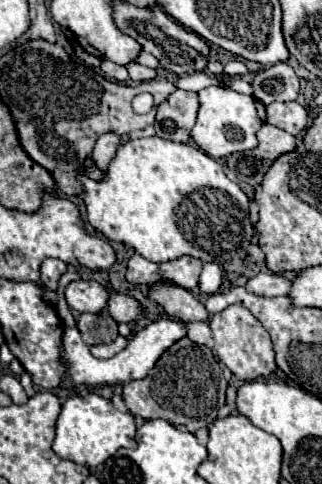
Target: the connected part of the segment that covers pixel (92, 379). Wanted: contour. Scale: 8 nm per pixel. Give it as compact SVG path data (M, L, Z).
M157 320L145 328L141 328L127 344L125 350L121 350L117 356L109 360L99 360L89 352L89 346L81 340L79 330L73 326L65 328L63 334L63 352L61 352L61 364L67 368L67 374L71 376L73 384L85 384L85 386L99 386L99 384L119 384L119 382L131 382L141 380L149 374L149 370L155 366L159 356L177 340L185 336L185 324L179 320Z

